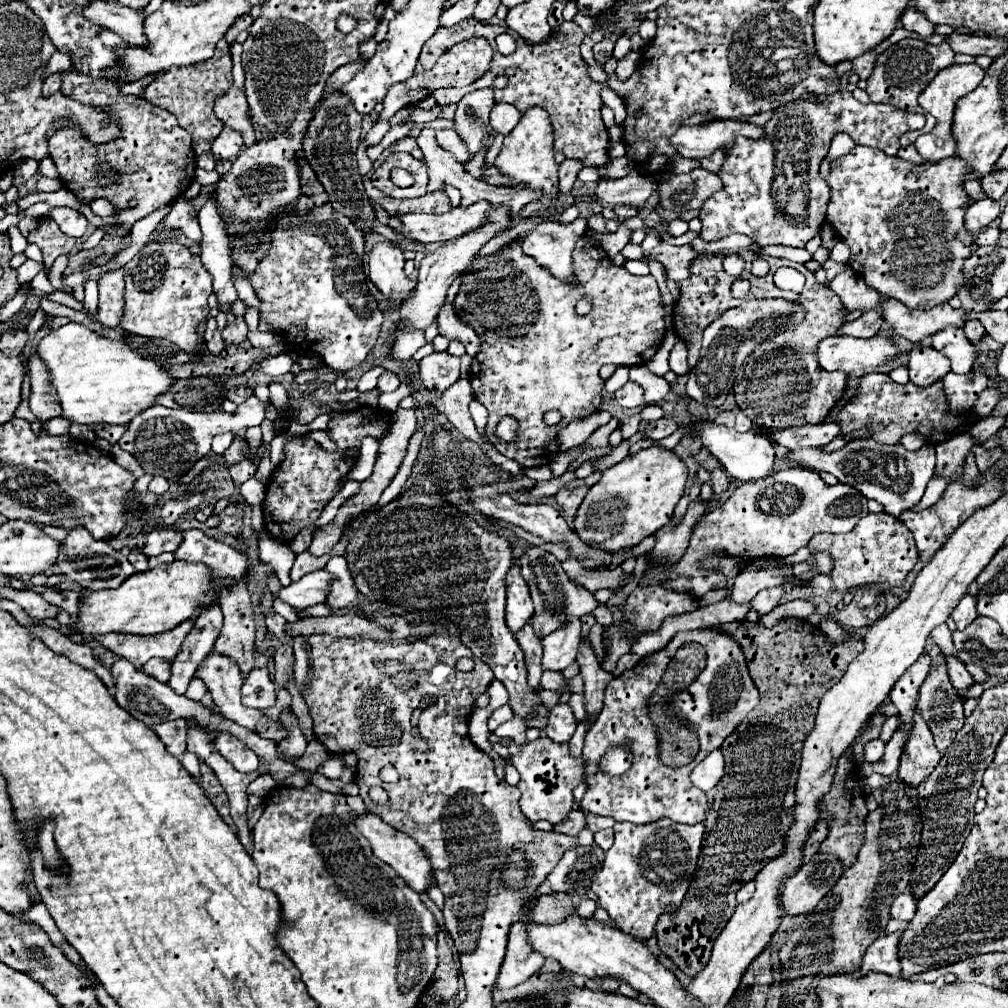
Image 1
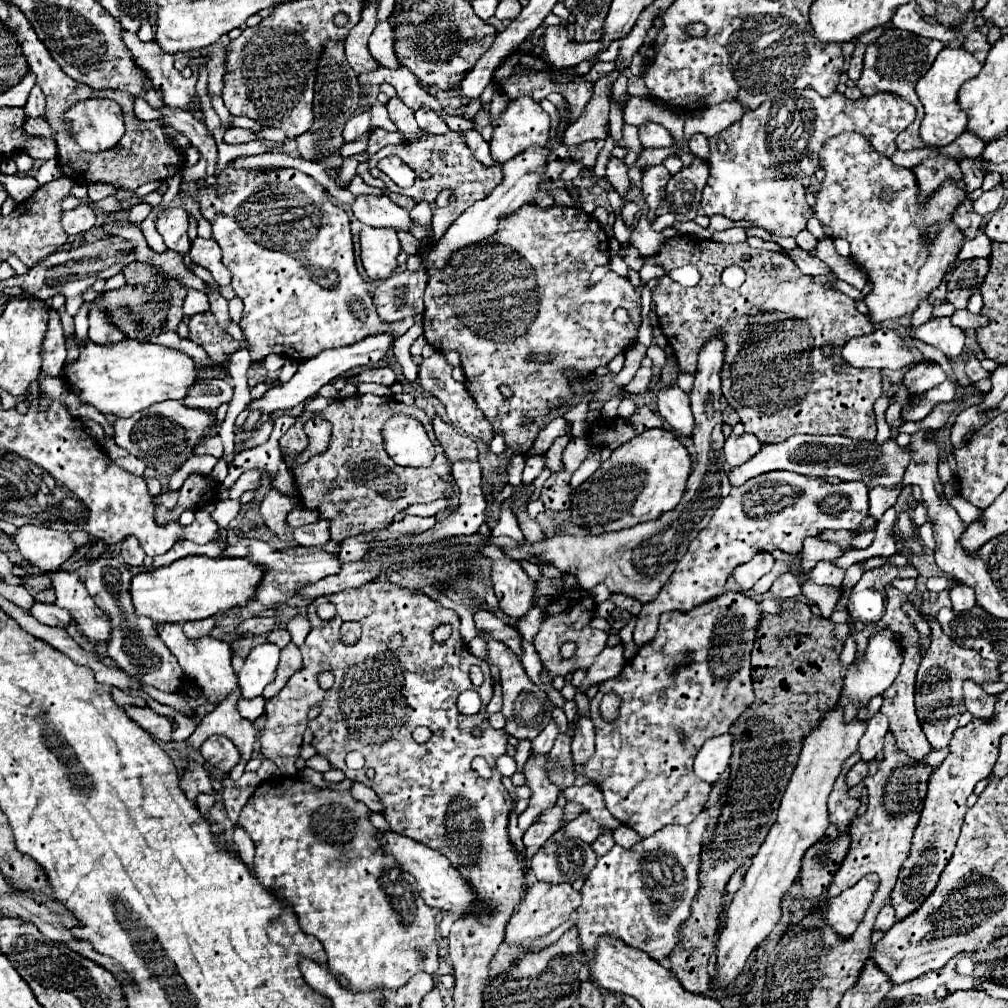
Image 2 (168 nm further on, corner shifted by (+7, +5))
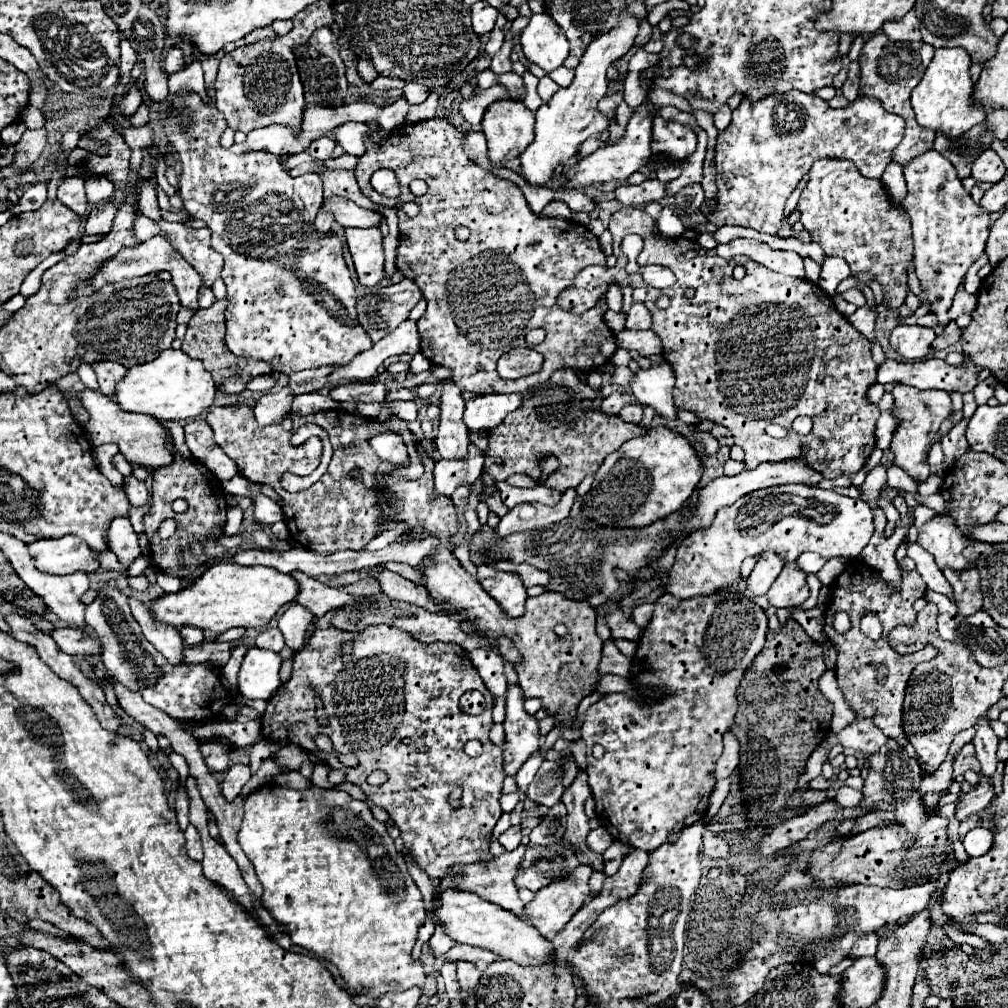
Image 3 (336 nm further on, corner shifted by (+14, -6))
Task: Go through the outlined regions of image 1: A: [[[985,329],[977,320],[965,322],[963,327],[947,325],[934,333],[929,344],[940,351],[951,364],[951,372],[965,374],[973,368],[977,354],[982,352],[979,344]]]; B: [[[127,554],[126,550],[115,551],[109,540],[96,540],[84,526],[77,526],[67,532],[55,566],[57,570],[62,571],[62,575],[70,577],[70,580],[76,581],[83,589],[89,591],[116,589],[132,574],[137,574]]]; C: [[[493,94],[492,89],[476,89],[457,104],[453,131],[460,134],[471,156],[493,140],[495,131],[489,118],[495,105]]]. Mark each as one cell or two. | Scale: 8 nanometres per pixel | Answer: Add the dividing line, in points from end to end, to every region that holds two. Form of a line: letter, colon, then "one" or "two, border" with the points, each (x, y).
A: two, border (963, 327), (964, 333), (974, 345), (977, 353)
B: one
C: one

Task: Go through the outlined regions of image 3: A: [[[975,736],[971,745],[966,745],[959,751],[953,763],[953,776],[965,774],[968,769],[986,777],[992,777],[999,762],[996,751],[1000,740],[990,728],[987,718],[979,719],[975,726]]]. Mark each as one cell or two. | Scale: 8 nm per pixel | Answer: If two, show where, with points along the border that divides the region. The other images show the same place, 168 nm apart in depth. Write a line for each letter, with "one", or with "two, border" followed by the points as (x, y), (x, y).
A: two, border (972, 744), (976, 760), (980, 765), (979, 772)

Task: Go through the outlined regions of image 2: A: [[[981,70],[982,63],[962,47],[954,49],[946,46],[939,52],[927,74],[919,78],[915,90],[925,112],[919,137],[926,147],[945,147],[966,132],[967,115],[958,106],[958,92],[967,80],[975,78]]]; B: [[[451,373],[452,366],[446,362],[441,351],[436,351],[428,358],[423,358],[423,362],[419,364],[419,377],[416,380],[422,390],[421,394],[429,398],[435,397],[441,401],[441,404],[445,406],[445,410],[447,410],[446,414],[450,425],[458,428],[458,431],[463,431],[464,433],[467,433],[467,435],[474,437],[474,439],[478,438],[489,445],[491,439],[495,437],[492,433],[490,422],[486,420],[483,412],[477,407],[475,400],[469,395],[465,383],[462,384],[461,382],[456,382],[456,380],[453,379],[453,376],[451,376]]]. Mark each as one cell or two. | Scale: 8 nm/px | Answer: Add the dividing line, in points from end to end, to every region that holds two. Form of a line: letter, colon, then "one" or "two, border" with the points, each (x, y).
A: one
B: one

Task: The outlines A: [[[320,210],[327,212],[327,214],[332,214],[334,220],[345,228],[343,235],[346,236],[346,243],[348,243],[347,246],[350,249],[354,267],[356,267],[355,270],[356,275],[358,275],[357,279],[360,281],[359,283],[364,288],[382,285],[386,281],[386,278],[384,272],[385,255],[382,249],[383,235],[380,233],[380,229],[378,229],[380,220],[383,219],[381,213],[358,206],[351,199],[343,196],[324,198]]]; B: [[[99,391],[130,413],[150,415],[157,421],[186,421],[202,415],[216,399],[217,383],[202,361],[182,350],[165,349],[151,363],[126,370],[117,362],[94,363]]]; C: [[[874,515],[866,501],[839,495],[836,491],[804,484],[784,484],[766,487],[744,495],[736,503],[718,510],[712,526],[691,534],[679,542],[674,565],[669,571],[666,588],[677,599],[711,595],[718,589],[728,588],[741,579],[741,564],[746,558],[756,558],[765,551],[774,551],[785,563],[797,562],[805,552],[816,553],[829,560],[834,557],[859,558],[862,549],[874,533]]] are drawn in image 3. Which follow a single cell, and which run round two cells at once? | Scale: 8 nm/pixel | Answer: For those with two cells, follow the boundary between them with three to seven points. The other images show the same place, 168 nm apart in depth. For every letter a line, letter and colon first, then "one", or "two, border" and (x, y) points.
A: two, border (377, 227), (347, 226), (345, 228)
B: two, border (127, 370), (116, 385), (115, 399)
C: one

